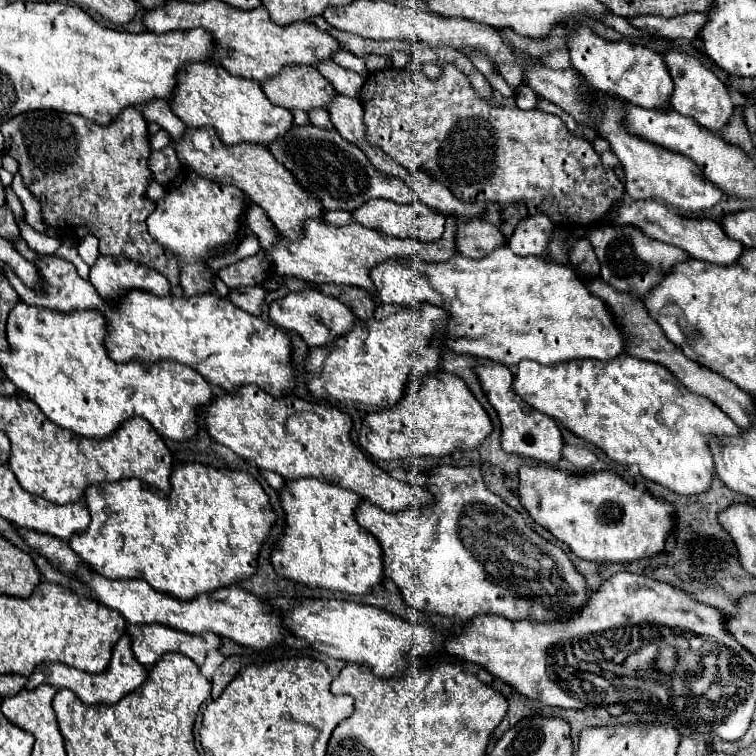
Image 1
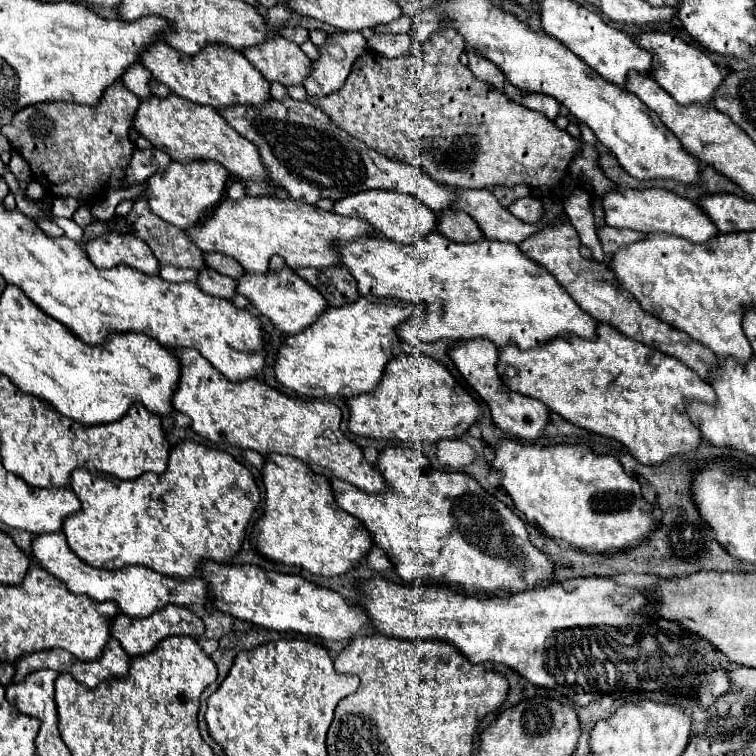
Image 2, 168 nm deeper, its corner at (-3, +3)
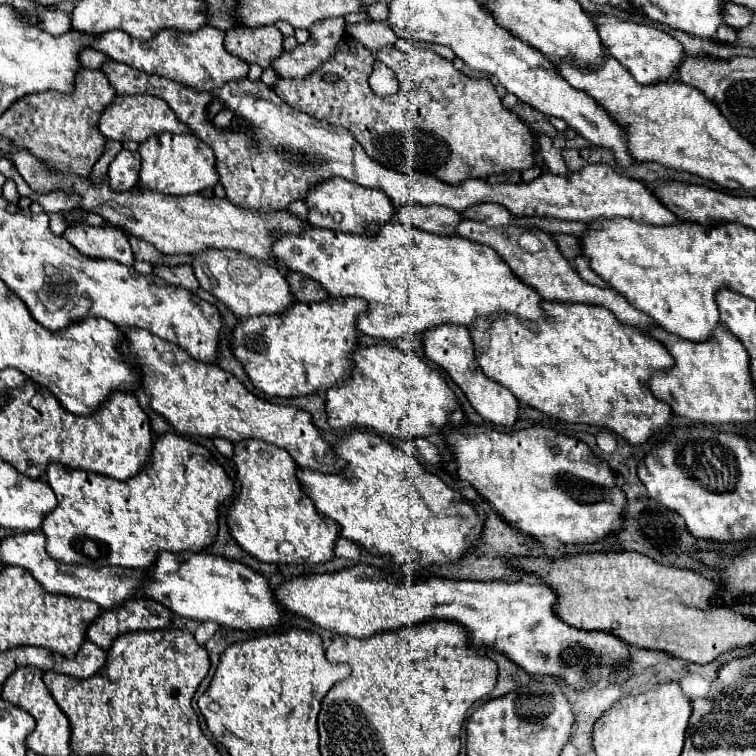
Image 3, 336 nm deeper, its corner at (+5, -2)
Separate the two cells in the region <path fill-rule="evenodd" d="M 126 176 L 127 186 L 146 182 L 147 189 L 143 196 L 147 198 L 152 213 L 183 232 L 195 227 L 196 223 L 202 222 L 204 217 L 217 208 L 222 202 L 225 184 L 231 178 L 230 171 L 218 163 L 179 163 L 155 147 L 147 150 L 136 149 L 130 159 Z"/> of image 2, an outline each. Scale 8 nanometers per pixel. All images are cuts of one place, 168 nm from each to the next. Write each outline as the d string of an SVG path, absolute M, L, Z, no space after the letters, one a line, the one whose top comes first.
M136 149L133 158L130 159L129 168L126 172L127 186L133 186L140 182L146 182L155 173L161 172L165 166L171 163L171 157L161 149Z
M171 160L161 172L146 179L146 190L143 196L147 198L151 211L157 217L186 232L202 222L204 217L213 212L222 202L227 180L231 178L230 171L214 162L179 163Z

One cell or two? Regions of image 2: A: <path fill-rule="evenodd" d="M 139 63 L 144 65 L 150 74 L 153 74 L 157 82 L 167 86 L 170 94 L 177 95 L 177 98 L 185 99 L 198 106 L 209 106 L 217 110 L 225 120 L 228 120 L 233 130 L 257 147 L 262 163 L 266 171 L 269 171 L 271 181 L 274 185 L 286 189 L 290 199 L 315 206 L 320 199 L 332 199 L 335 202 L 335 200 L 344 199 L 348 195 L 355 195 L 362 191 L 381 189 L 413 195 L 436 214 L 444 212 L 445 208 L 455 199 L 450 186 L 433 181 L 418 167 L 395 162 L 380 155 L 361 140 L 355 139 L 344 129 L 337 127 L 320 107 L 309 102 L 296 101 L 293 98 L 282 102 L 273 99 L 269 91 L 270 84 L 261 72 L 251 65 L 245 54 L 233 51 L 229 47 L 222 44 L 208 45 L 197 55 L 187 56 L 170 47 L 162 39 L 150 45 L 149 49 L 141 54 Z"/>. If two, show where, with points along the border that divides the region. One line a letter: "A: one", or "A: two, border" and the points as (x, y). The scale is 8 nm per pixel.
A: two, border (272, 99), (261, 108), (237, 104), (217, 111)

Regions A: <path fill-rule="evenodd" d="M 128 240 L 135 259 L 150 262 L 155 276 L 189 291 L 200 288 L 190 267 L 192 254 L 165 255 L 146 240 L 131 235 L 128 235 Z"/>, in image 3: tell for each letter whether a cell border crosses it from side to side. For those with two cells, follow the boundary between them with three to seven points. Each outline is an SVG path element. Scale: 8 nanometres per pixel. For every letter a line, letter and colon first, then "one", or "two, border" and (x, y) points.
A: two, border (153, 265), (165, 264), (173, 266), (181, 262), (189, 265)

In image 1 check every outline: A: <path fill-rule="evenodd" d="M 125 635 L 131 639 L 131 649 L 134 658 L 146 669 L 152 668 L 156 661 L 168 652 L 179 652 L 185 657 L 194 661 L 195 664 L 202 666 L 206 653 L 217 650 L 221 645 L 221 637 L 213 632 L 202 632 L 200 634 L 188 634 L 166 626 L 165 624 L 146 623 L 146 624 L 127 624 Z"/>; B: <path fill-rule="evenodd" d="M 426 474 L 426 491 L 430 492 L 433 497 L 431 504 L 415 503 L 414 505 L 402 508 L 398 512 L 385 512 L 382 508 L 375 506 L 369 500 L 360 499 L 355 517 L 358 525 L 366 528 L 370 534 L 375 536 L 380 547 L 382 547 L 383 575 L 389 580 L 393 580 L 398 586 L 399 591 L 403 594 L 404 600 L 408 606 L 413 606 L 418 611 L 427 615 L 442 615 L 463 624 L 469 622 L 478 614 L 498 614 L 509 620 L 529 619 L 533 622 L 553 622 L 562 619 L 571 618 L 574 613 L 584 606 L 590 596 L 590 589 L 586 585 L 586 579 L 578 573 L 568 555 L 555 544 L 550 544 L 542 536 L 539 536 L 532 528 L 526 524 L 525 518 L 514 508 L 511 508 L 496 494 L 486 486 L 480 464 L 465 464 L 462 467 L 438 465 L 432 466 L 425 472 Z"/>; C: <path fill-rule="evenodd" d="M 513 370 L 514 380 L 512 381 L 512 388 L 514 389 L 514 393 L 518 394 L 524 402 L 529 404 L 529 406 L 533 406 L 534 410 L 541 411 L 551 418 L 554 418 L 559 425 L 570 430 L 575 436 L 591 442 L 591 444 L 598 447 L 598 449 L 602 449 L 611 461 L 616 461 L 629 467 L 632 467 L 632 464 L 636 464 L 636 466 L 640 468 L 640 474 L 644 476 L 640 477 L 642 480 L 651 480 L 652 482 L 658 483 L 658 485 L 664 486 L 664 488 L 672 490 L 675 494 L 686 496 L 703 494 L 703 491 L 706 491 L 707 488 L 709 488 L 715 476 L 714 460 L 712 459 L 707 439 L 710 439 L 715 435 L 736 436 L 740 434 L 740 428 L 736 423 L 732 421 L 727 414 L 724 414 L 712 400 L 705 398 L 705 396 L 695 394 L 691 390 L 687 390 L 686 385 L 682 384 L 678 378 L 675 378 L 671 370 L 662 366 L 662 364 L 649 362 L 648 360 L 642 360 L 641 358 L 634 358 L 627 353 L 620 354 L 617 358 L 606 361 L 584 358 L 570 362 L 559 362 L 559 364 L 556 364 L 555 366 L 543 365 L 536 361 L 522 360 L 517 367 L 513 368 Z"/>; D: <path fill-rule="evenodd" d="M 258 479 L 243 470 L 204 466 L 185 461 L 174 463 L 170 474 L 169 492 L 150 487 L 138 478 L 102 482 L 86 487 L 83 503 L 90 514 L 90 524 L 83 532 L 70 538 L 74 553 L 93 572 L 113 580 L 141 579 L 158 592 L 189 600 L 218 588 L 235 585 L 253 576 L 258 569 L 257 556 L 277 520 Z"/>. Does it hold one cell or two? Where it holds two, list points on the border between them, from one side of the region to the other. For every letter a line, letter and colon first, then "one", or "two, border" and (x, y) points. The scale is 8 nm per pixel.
A: one
B: one
C: one
D: one

